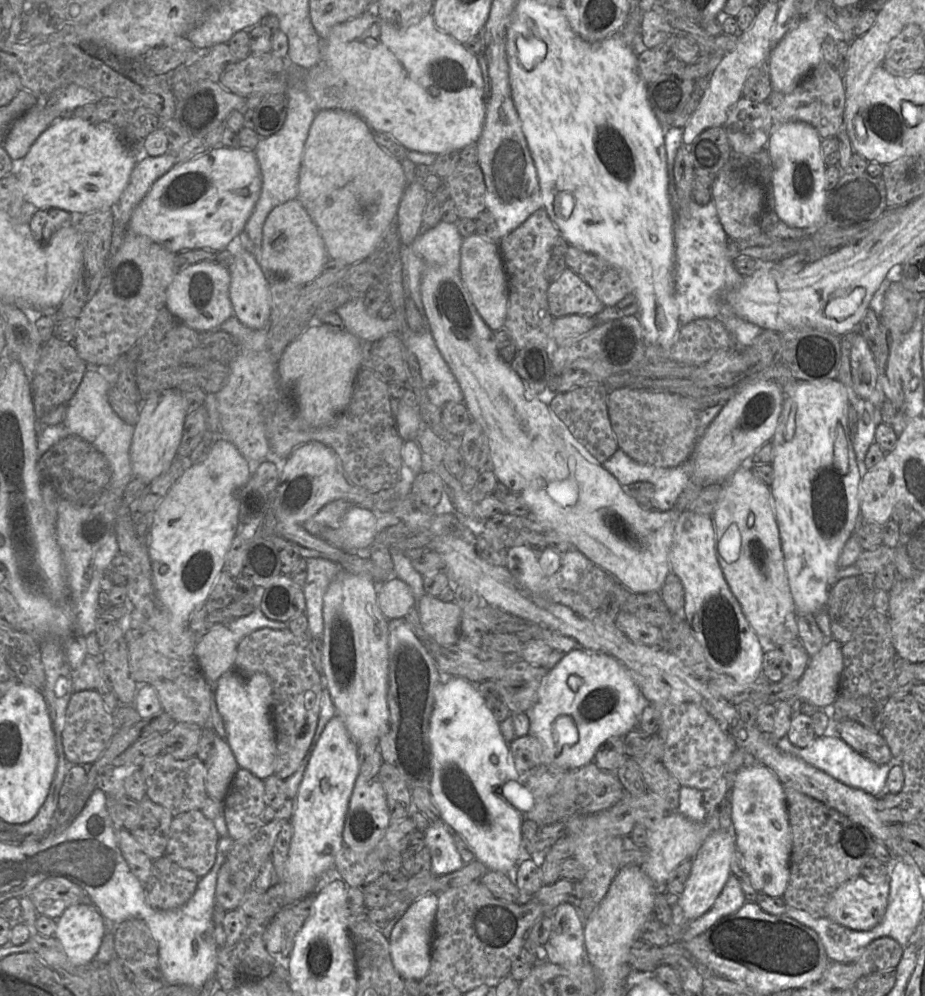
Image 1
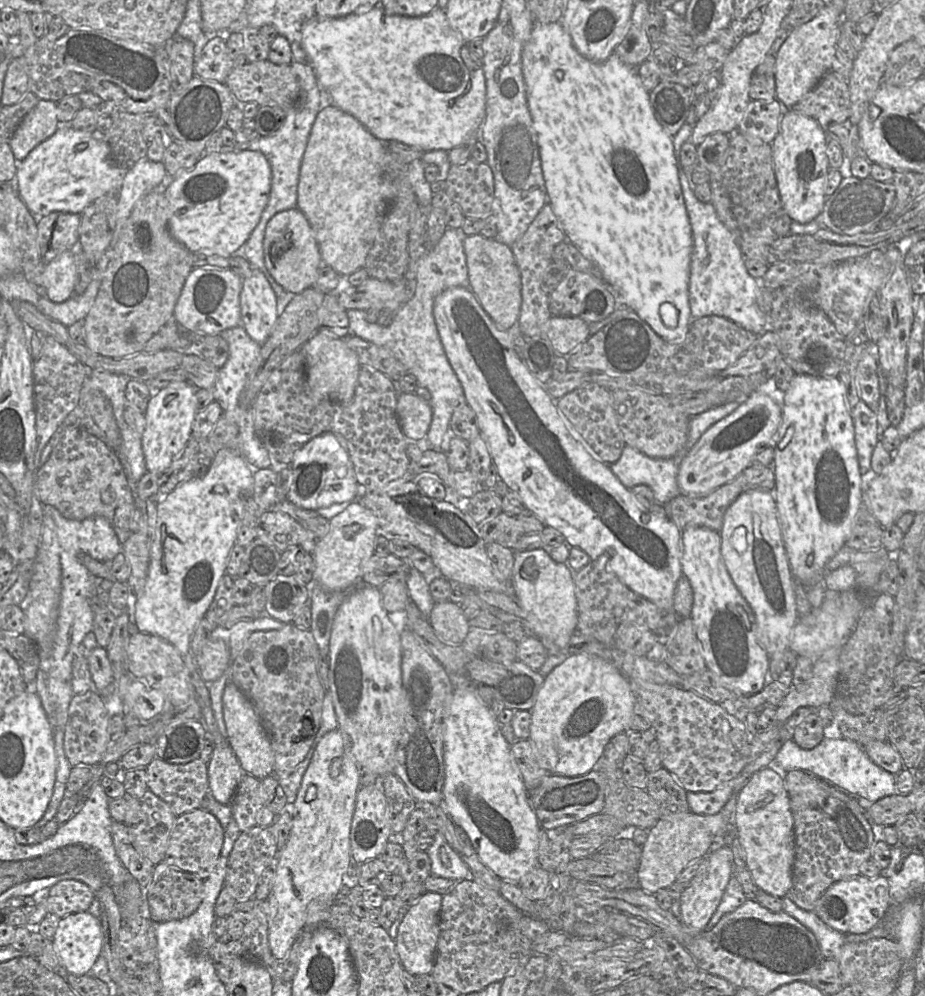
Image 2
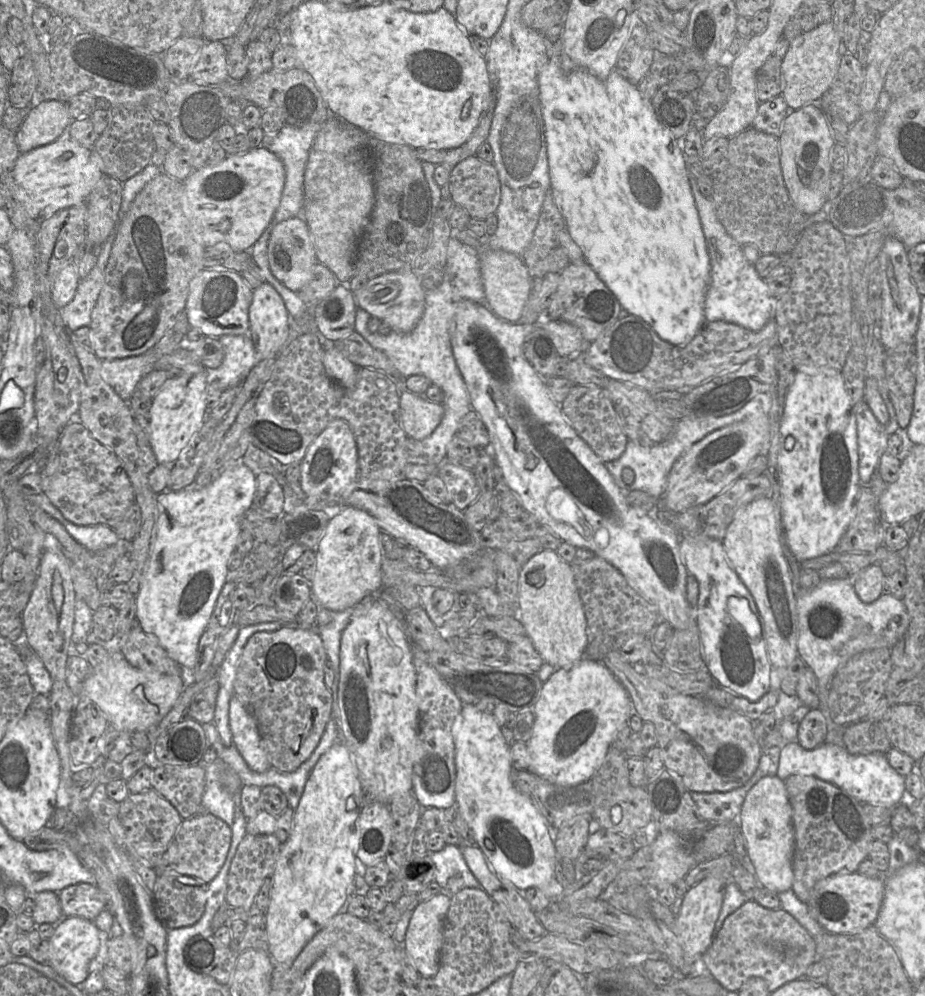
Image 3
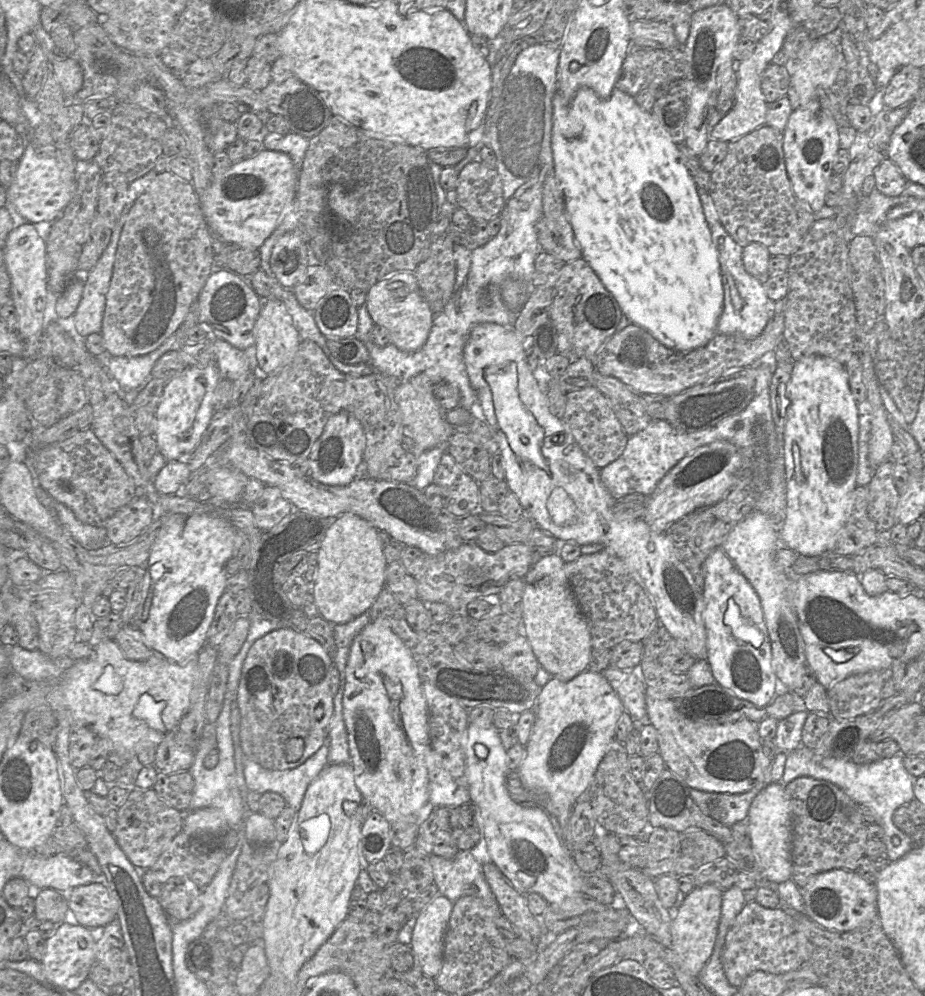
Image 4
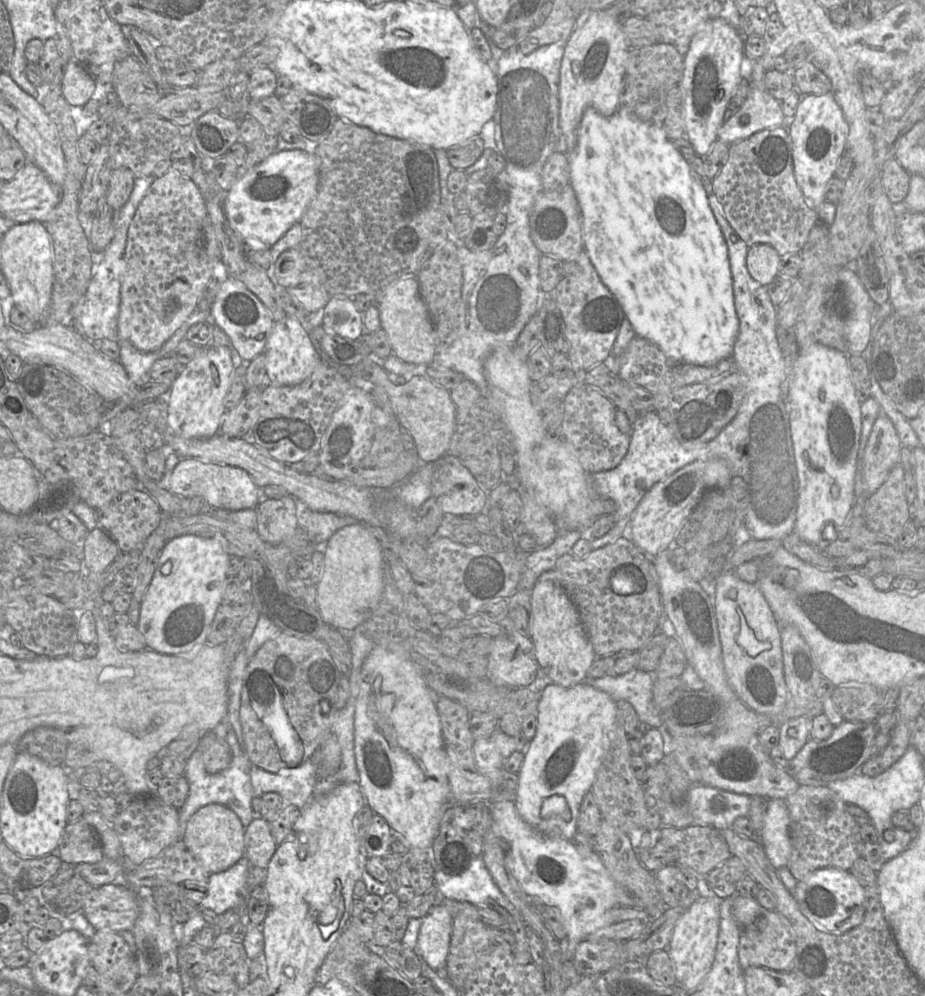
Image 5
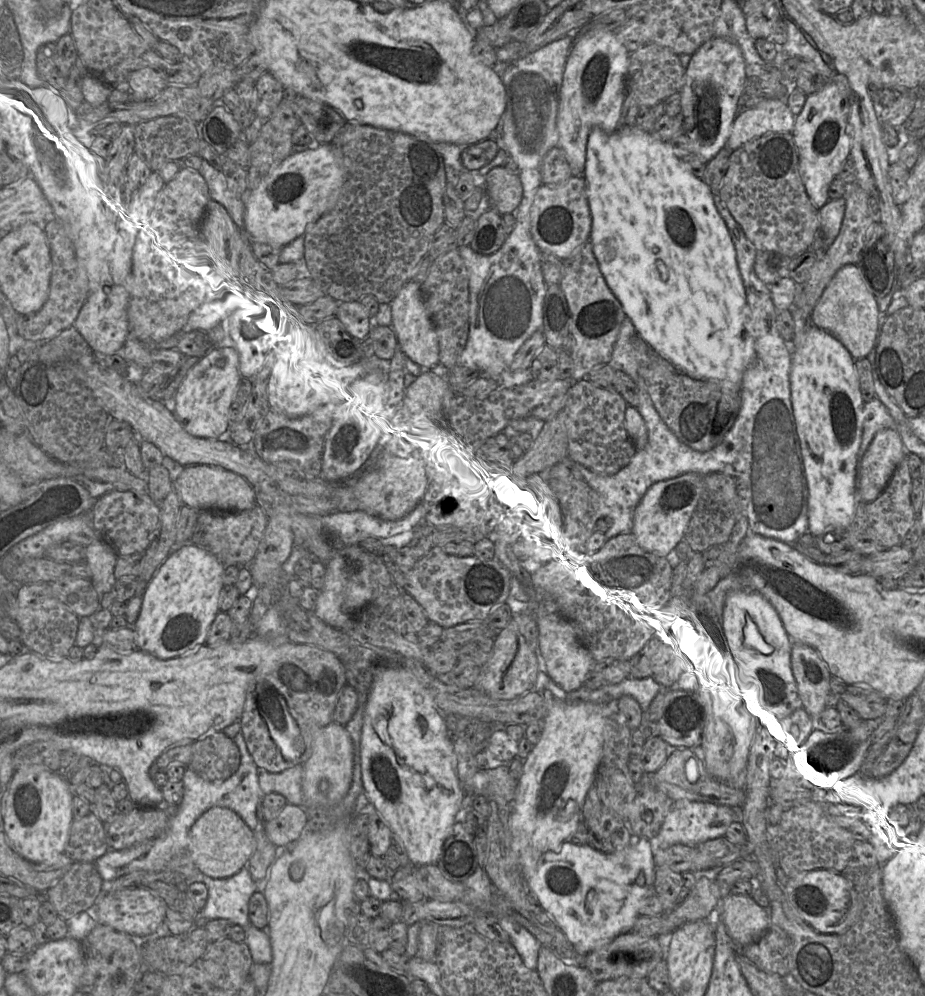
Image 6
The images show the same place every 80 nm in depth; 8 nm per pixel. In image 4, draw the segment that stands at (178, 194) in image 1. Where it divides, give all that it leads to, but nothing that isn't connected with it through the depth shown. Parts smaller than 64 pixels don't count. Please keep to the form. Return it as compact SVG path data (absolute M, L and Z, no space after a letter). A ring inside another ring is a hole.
M264 148L256 156L234 162L200 194L207 225L215 239L258 250L289 211L296 196L299 170L291 157Z

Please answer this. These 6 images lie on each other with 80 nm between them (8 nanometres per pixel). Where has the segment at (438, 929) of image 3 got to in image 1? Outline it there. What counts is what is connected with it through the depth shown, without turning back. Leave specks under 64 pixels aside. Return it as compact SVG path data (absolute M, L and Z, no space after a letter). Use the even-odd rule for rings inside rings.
M426 894L410 904L405 914L393 927L389 937L392 963L404 979L421 980L430 971L431 948L434 934L438 894Z

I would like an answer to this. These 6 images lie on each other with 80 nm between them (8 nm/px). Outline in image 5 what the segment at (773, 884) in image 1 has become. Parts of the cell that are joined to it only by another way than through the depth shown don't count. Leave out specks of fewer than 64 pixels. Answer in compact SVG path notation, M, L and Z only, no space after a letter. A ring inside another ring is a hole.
M768 799L759 841L776 870L787 866L791 854L791 839L786 800Z

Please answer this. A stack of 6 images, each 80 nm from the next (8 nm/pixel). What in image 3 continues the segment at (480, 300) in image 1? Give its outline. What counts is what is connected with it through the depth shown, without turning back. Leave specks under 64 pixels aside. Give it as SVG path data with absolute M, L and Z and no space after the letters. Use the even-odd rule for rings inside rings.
M483 243L478 251L485 304L501 320L519 322L532 289L532 280L521 257L502 250L490 249Z

